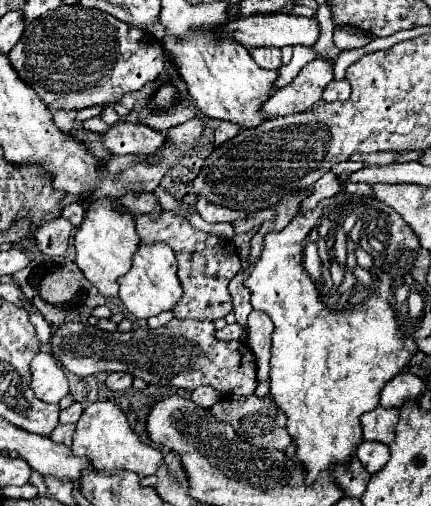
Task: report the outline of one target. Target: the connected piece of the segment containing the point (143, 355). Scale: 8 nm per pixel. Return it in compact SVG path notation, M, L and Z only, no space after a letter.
M173 318L163 328L139 328L131 332L105 332L89 324L69 322L53 334L49 346L51 354L81 378L99 372L127 372L147 384L175 386L189 392L209 384L219 394L237 396L249 396L257 388L255 354L241 340L219 340L213 322Z

